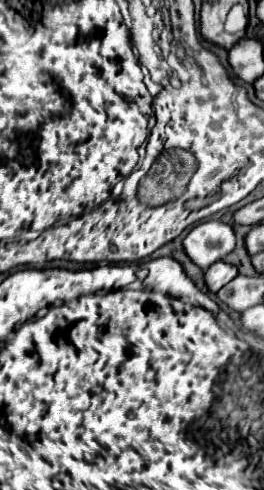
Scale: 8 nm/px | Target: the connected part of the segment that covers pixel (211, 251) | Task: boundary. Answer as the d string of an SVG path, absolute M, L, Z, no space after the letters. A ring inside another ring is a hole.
M206 221L194 227L184 239L186 255L202 269L220 261L236 247L236 233L230 223Z

